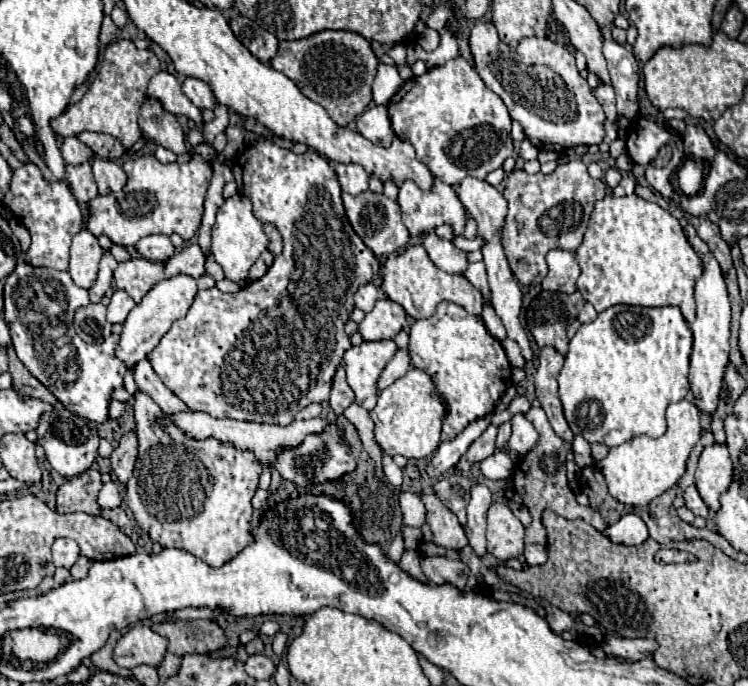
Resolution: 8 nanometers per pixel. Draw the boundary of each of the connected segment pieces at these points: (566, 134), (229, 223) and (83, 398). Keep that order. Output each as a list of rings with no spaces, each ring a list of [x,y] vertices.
[[[476,22],[470,32],[470,48],[480,78],[504,100],[512,120],[522,124],[526,138],[538,150],[564,152],[574,146],[602,144],[604,110],[564,46],[548,38],[526,38],[510,52],[506,44],[500,48],[492,22]]]
[[[236,194],[236,196],[224,200],[222,208],[216,214],[216,224],[212,228],[212,254],[214,254],[216,262],[222,266],[224,276],[228,280],[236,282],[238,286],[246,286],[248,270],[260,258],[260,254],[262,254],[262,250],[266,250],[266,246],[268,246],[268,238],[262,230],[262,224],[258,222],[258,218],[252,214],[250,200],[244,194]]]
[[[20,262],[4,282],[4,318],[24,368],[42,382],[64,408],[100,424],[108,420],[110,394],[122,386],[126,366],[116,356],[118,338],[108,338],[108,344],[92,346],[82,342],[74,332],[74,310],[84,304],[90,304],[88,290],[76,286],[68,272],[54,268],[34,268]]]

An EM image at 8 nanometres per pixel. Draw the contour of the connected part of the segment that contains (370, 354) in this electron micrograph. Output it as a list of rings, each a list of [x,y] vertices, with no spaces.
[[[378,340],[378,342],[362,342],[360,346],[352,346],[344,354],[346,380],[356,394],[356,404],[372,410],[378,398],[376,380],[382,374],[384,366],[390,362],[396,352],[394,340]]]

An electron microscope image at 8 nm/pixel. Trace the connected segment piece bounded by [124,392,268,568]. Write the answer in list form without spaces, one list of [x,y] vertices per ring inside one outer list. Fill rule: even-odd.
[[[134,394],[134,416],[138,432],[138,458],[134,474],[126,484],[126,504],[132,510],[136,524],[158,542],[162,548],[180,548],[196,558],[204,560],[208,566],[222,566],[254,542],[252,536],[252,496],[258,490],[258,478],[268,468],[260,464],[250,450],[238,450],[230,442],[220,442],[216,438],[196,440],[186,436],[176,424],[162,426],[158,418],[164,416],[160,406],[146,394]]]

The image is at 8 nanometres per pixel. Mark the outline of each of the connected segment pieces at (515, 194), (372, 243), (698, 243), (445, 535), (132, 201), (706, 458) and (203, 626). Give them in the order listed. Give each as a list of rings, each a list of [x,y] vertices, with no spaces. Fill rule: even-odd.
[[[582,160],[562,162],[548,176],[542,172],[530,176],[524,170],[514,170],[506,178],[504,198],[510,202],[510,208],[502,230],[502,240],[510,270],[520,284],[532,286],[542,282],[544,256],[548,250],[562,248],[574,252],[580,246],[594,202],[602,200],[606,192],[606,184],[590,178]]]
[[[366,190],[360,196],[342,194],[342,200],[344,200],[344,208],[346,208],[346,214],[348,214],[348,220],[354,228],[354,232],[366,242],[366,246],[370,246],[370,250],[376,256],[388,256],[408,244],[410,234],[408,234],[406,226],[402,226],[396,200],[390,200],[384,194],[372,194],[370,190]]]
[[[688,224],[684,228],[684,234],[704,264],[704,274],[696,282],[696,320],[690,324],[690,330],[694,334],[694,346],[692,346],[692,356],[690,356],[690,388],[694,394],[696,408],[712,416],[718,406],[718,396],[722,392],[722,380],[728,366],[730,302],[728,302],[728,292],[726,292],[726,284],[724,284],[718,260],[712,256],[708,246],[698,238],[694,226]]]
[[[418,494],[426,506],[426,522],[432,530],[432,540],[442,548],[462,550],[468,544],[464,528],[460,526],[458,518],[442,506],[436,494]]]
[[[146,154],[128,158],[122,164],[122,170],[128,176],[124,190],[118,196],[98,196],[90,202],[90,216],[84,218],[86,230],[94,236],[106,234],[114,244],[126,248],[150,234],[180,234],[184,240],[190,240],[196,234],[204,212],[204,194],[212,178],[208,160],[192,154],[188,164],[162,164],[156,156]]]
[[[714,444],[704,448],[698,470],[696,470],[696,488],[708,508],[720,508],[720,494],[724,494],[732,484],[732,460],[726,446]]]
[[[160,620],[152,622],[151,628],[170,640],[168,652],[176,656],[208,654],[226,646],[224,630],[214,620]]]

